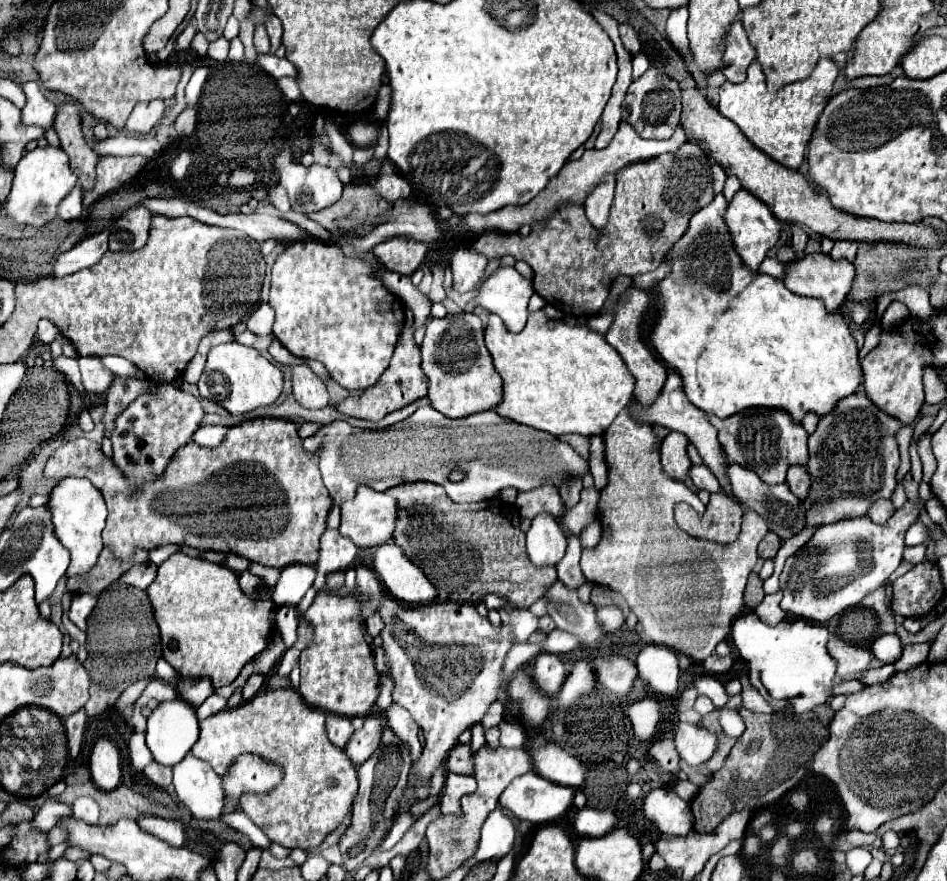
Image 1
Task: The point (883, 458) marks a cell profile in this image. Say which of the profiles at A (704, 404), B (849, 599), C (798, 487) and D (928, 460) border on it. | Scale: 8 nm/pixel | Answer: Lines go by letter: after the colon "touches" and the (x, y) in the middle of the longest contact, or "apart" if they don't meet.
A: touches (838, 401)
B: touches (842, 519)
C: touches (809, 481)
D: apart

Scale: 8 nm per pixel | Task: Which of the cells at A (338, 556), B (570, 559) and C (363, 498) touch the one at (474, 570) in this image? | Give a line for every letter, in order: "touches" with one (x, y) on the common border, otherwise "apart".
A: apart
B: touches (556, 572)
C: touches (397, 514)

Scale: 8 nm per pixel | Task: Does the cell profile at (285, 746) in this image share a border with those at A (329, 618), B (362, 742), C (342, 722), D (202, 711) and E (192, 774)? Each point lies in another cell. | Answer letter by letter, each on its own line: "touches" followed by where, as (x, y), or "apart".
A: touches (309, 704)
B: touches (348, 757)
C: touches (327, 735)
D: touches (213, 714)
E: touches (206, 762)

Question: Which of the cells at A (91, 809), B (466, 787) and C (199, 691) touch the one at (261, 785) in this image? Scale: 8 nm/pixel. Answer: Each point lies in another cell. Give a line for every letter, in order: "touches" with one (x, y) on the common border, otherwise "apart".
A: apart
B: apart
C: apart

